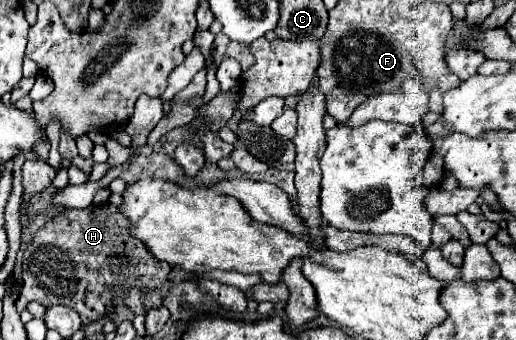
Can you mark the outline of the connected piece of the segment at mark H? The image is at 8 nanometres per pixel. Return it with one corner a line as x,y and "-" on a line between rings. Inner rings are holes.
112,204
104,206
90,206
84,210
68,210
52,220
48,220
30,240
30,244
24,250
22,256
22,290
20,298
16,300
16,310
22,312
30,300
40,302
42,306
52,306
52,304
64,304
76,310
82,318
82,324
88,324
92,320
110,316
112,312
112,286
116,284
136,284
140,288
160,288
170,274
174,266
168,262
160,262
152,256
148,248
144,248
142,240
132,238
128,232
128,218
-
116,258
130,258
132,264
130,268
120,268

